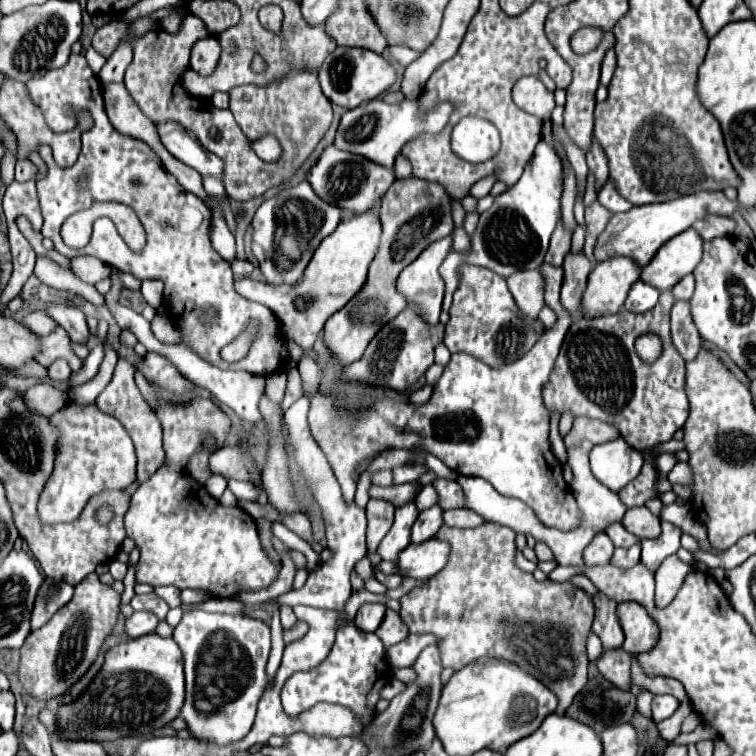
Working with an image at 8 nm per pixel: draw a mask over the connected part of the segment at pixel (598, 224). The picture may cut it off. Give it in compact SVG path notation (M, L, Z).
M594 200L590 206L586 206L586 222L588 222L588 232L586 232L586 244L584 244L584 254L590 258L592 264L596 264L594 260L594 244L596 238L600 236L600 232L606 228L608 220L610 220L612 212L608 212L602 204L598 204L598 200Z

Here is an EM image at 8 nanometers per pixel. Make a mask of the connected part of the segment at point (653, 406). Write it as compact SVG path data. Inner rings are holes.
M664 290L658 304L644 314L622 310L598 318L576 318L564 338L550 382L544 388L544 402L550 412L558 410L562 414L570 410L574 416L604 420L616 426L622 438L646 458L642 474L618 492L618 496L624 498L622 502L626 508L644 506L658 496L656 482L660 480L660 474L656 462L648 462L648 452L654 446L668 442L688 418L684 360L670 338L672 304L672 290ZM644 332L656 332L664 342L664 352L654 364L644 364L634 352L634 340Z

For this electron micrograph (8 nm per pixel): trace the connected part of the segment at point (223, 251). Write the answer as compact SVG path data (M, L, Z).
M212 206L214 216L212 216L212 246L214 250L228 262L232 262L236 258L236 244L234 244L234 236L226 226L226 220L222 216L222 212L218 212L216 206Z

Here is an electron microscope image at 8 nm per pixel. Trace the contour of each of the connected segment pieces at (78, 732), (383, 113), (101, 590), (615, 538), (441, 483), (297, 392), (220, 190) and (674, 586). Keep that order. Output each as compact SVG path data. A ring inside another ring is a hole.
M146 634L106 650L104 666L88 688L70 704L58 706L58 730L62 740L110 742L124 736L148 736L168 726L184 704L182 652L172 638Z
M380 98L364 102L360 106L356 106L354 110L346 110L340 118L338 130L336 130L336 138L334 138L334 146L358 156L364 156L380 166L392 168L396 156L400 154L402 146L414 138L420 132L440 132L446 124L448 118L452 114L452 104L442 102L438 104L432 114L428 114L424 120L418 118L418 102L416 100L402 100L400 104L386 104Z
M98 574L86 576L76 584L72 600L60 608L46 626L32 632L20 648L20 682L24 690L38 700L48 700L68 690L70 684L92 666L104 638L112 632L120 612L118 604L120 594L114 592L112 586L102 584Z
M614 522L612 526L608 526L606 534L610 536L610 540L614 542L614 546L624 546L624 548L630 548L630 544L636 544L640 542L638 536L632 536L620 522Z
M436 478L432 484L434 484L434 488L436 488L438 494L440 494L438 504L440 504L444 510L464 506L464 490L460 488L460 484L458 484L456 480Z
M297 367L287 372L287 388L281 402L282 409L286 411L294 402L303 396L302 380Z
M202 176L202 182L204 182L204 188L206 192L218 200L218 198L224 198L226 192L224 192L224 186L222 186L222 180L212 180L212 176Z
M676 554L666 558L662 566L656 572L656 604L666 606L676 592L680 590L680 584L684 582L684 576L692 570L692 566L684 564Z

